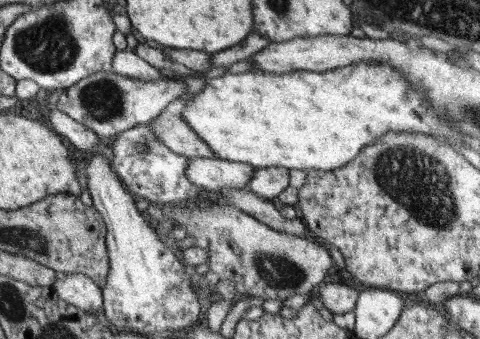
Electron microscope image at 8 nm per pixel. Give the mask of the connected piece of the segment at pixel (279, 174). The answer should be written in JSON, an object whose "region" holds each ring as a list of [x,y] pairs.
{"region":[[[267,167],[253,169],[253,177],[245,189],[249,189],[255,197],[265,201],[277,201],[279,193],[289,185],[289,171],[283,167]]]}

